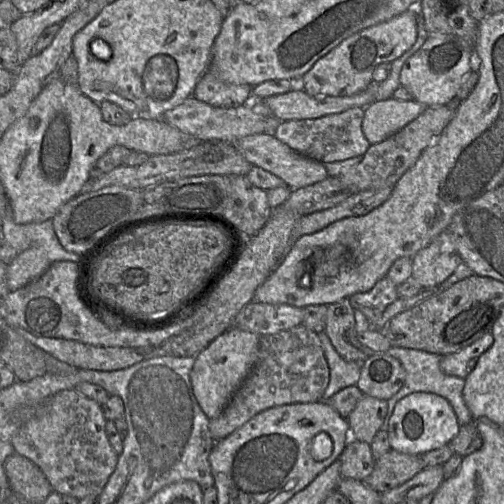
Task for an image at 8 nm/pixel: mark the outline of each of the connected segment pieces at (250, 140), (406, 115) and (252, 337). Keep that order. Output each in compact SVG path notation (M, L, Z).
M261 133L230 141L253 166L258 166L281 178L290 189L299 189L320 182L328 177L325 165L317 160L303 156L274 135Z
M394 97L386 100L374 101L364 108L364 118L362 122L362 131L370 144L376 144L384 141L396 132L400 131L407 124L418 117L427 107L416 101L401 101Z
M231 326L195 357L190 372L194 395L209 419L218 417L251 372L257 357L260 336Z

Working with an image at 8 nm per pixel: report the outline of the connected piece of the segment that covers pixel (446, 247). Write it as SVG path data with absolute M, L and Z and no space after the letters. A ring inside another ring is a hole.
M444 231L411 258L411 278L423 290L435 288L453 274L461 261L452 237Z

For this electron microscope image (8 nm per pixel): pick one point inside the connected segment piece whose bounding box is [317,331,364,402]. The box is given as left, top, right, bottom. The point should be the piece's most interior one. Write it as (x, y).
(343, 374)

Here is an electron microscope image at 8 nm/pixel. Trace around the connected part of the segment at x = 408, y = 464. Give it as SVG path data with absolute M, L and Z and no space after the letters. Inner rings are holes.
M391 449L376 460L373 472L363 481L379 493L395 489L425 468L422 457Z

